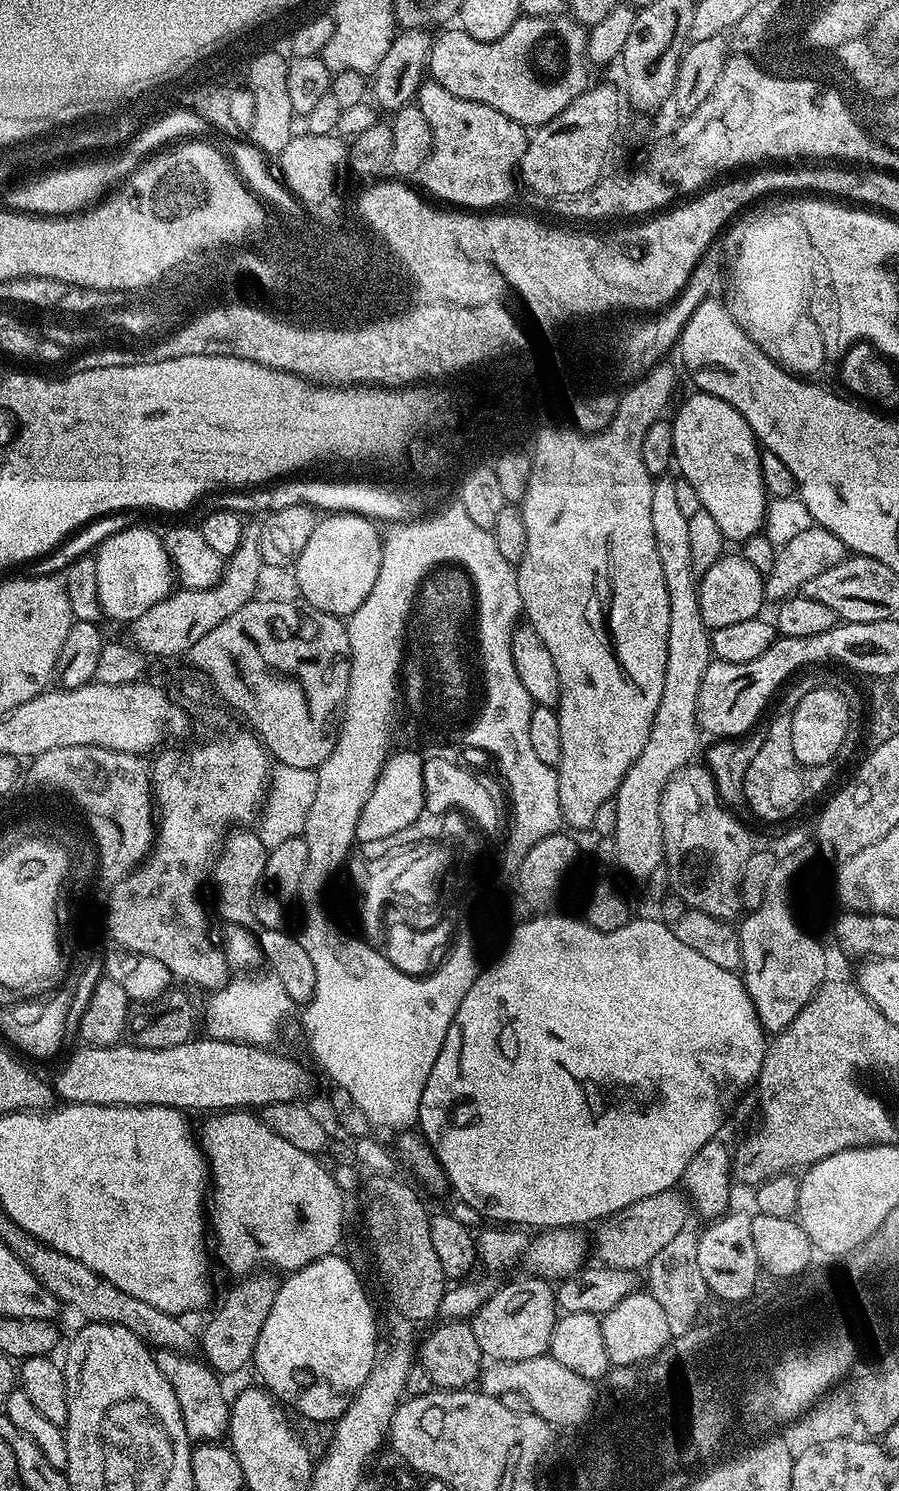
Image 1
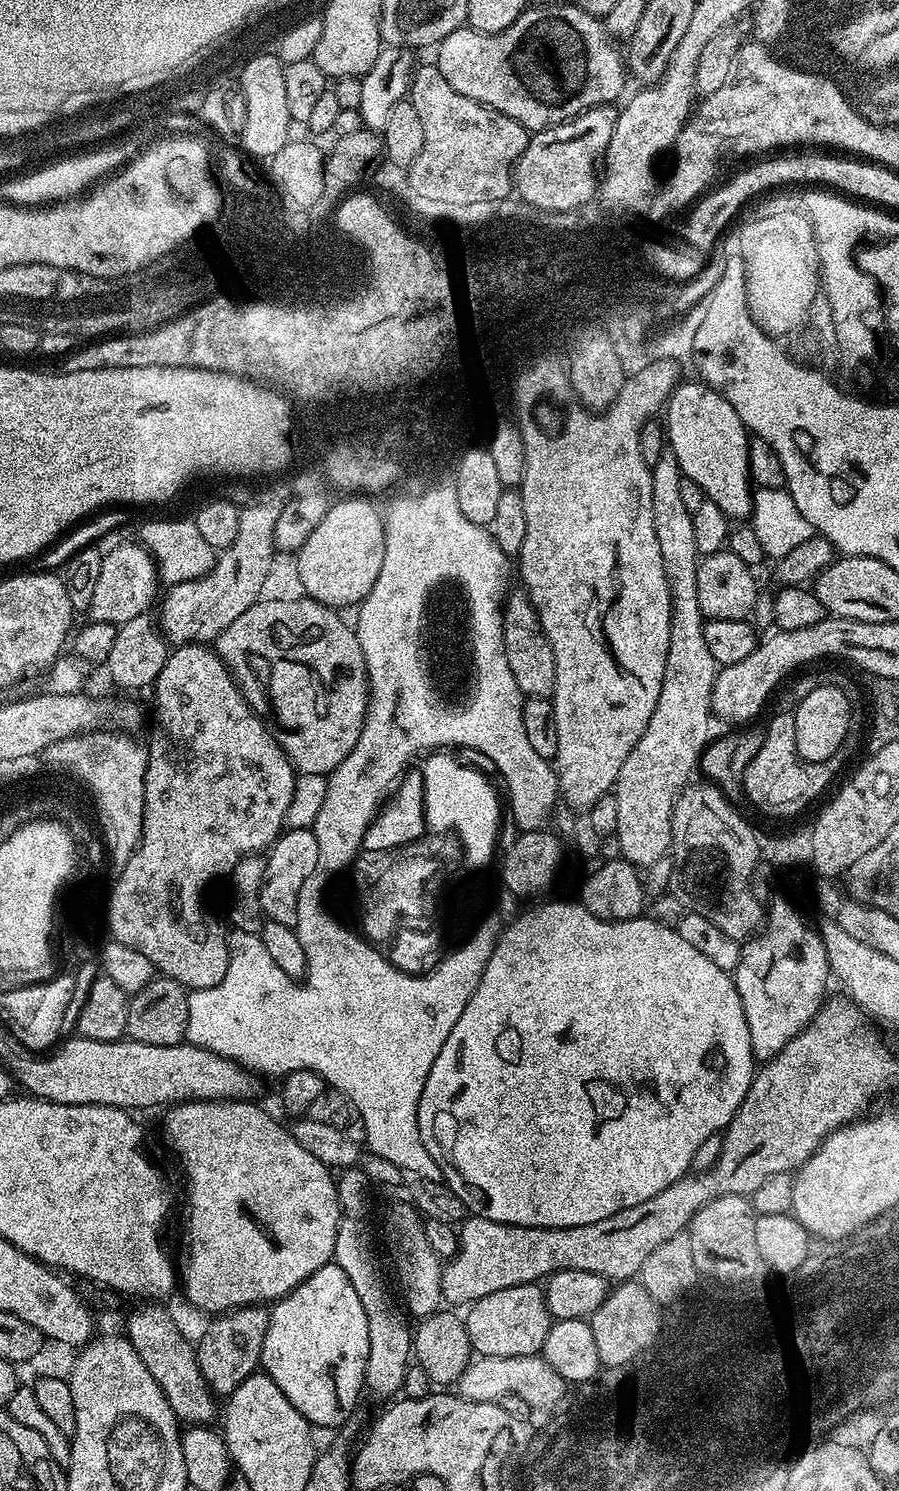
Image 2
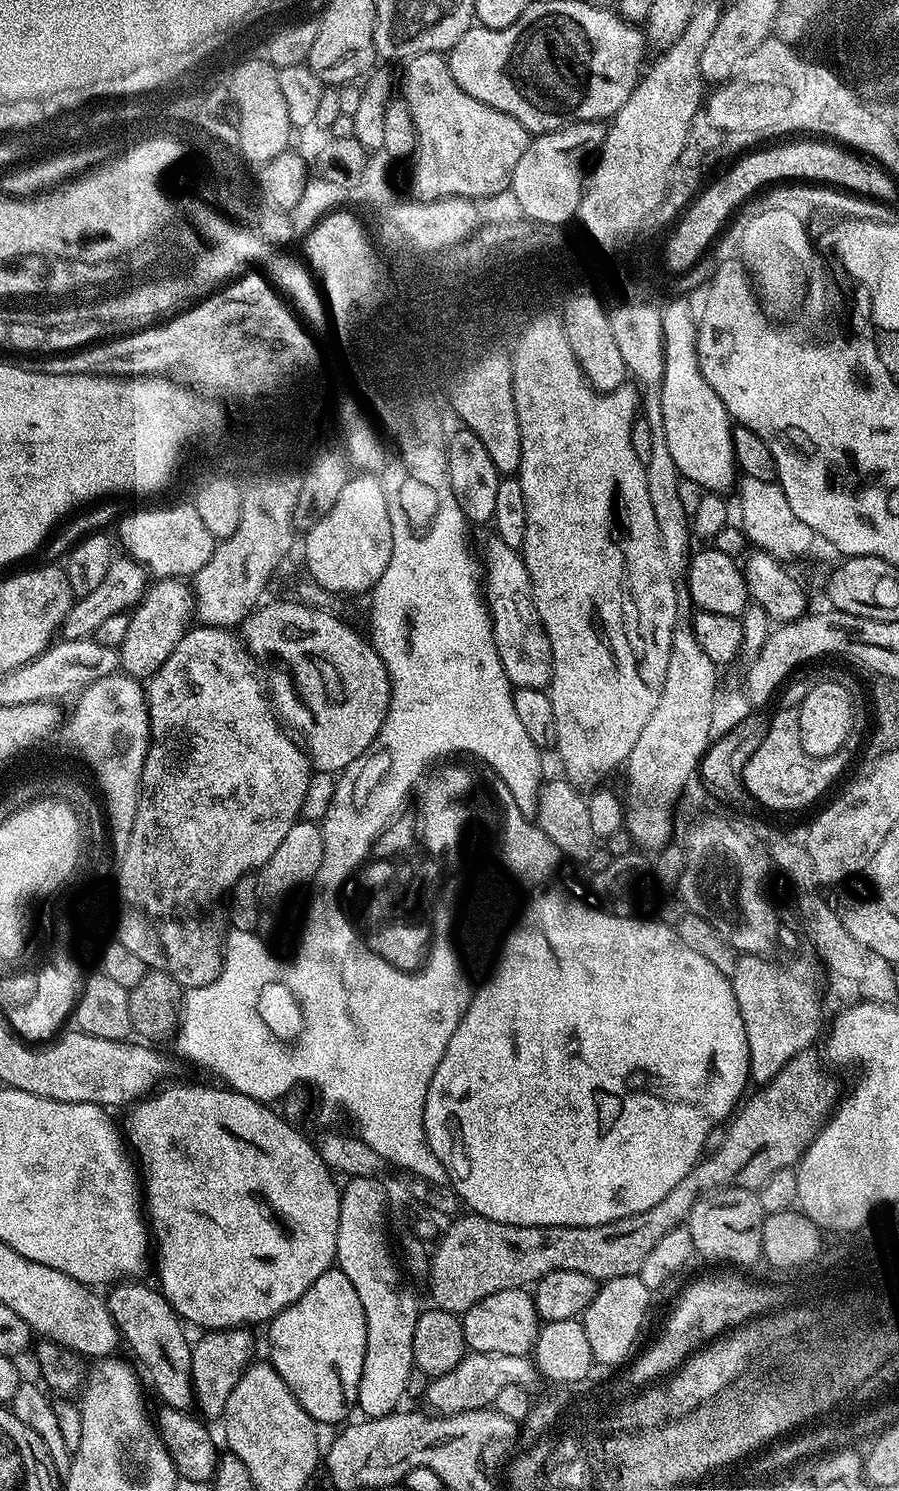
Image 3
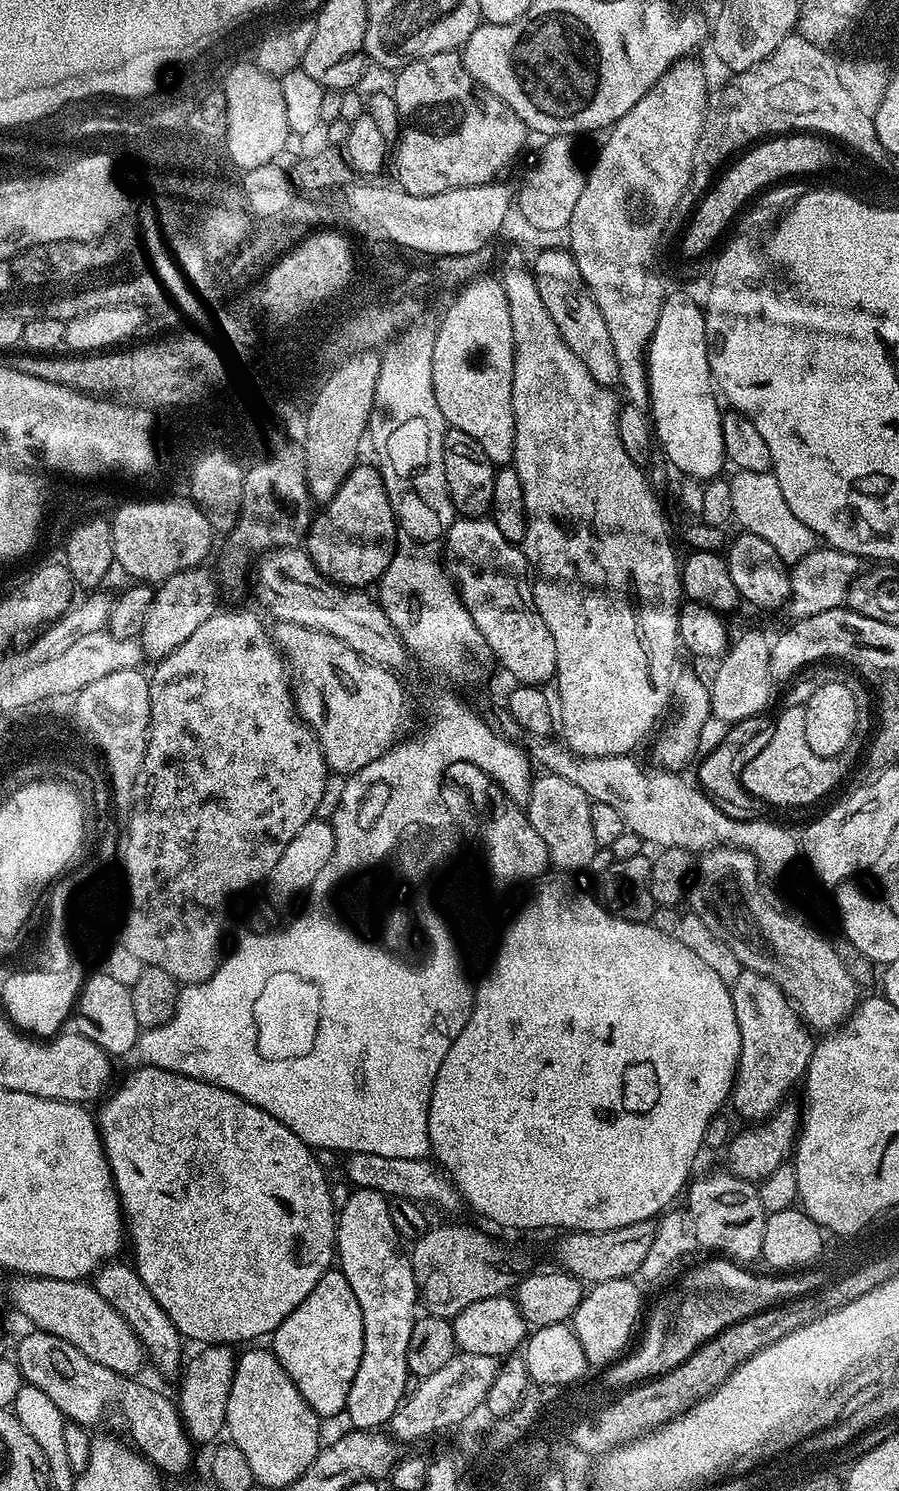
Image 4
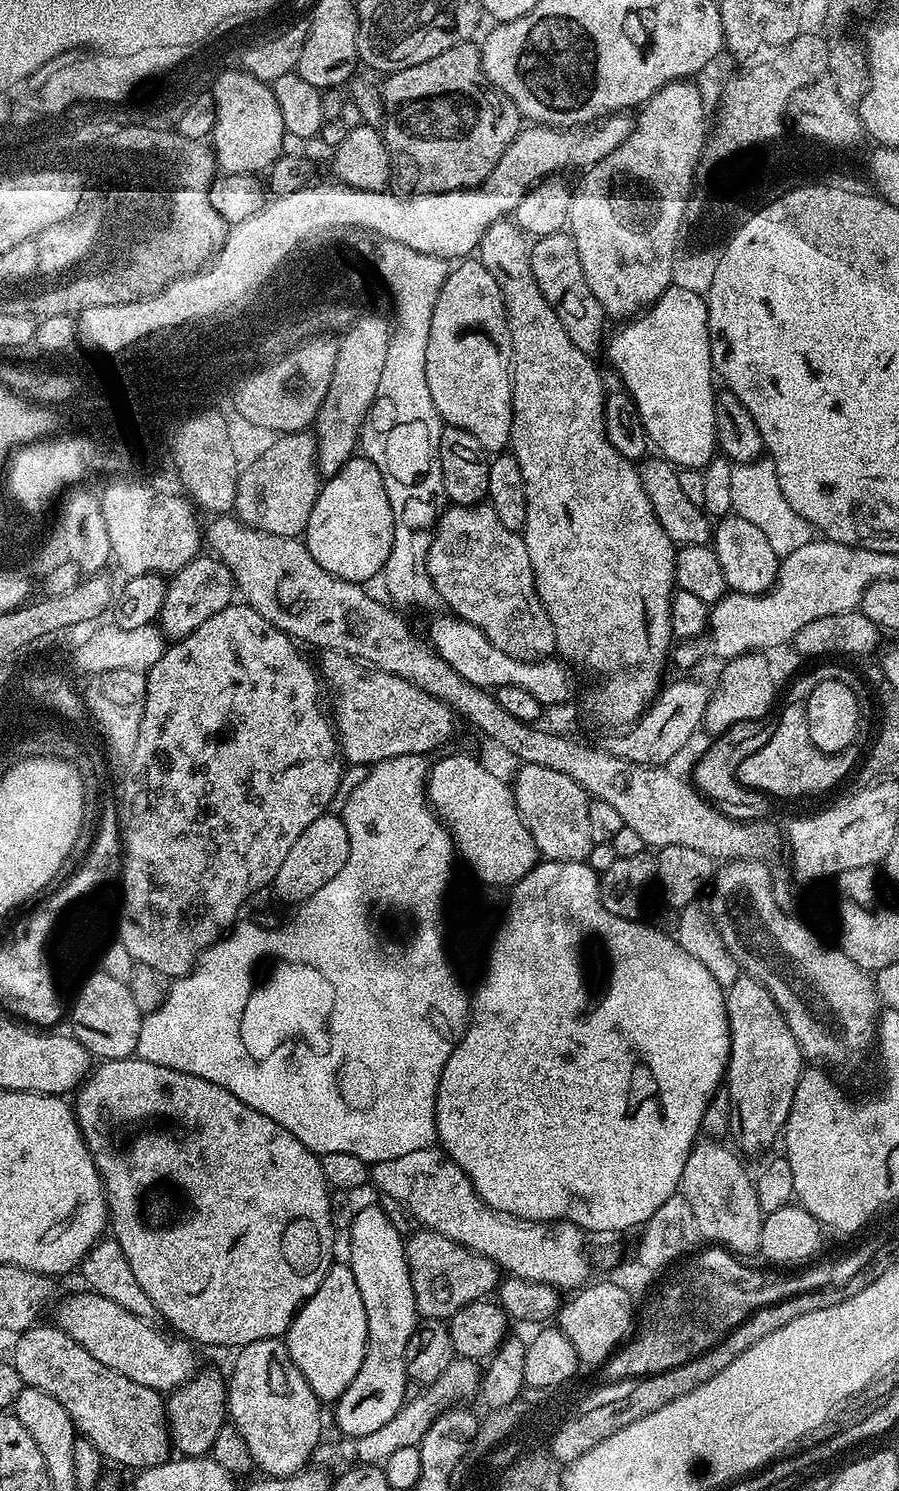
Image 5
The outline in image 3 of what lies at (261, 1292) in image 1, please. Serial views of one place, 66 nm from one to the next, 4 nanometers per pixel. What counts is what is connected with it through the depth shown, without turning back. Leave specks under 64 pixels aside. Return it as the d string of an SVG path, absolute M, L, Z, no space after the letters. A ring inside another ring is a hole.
M211 1329L205 1331L198 1342L195 1341L191 1354L191 1380L195 1407L205 1419L223 1417L226 1398L230 1396L239 1378L253 1359L254 1338L249 1329Z

